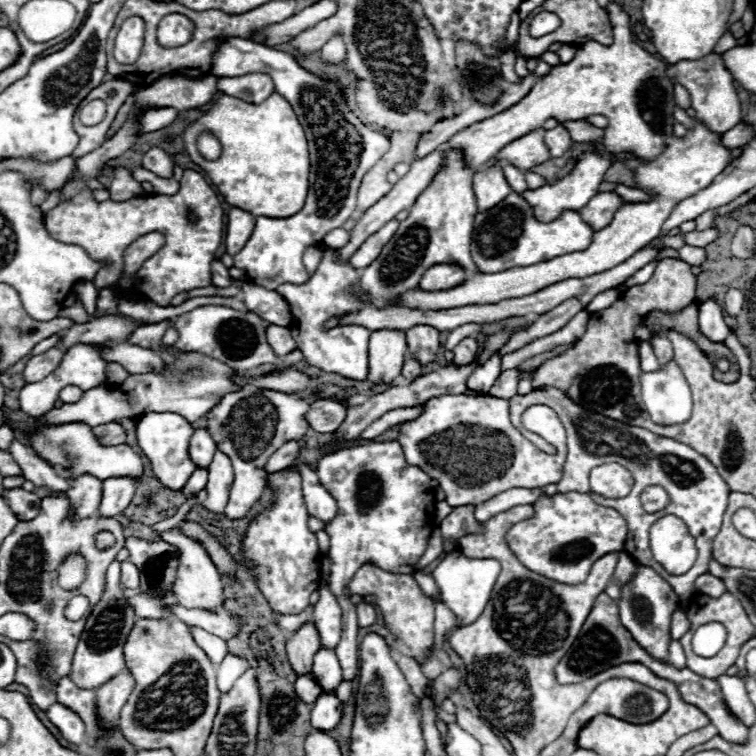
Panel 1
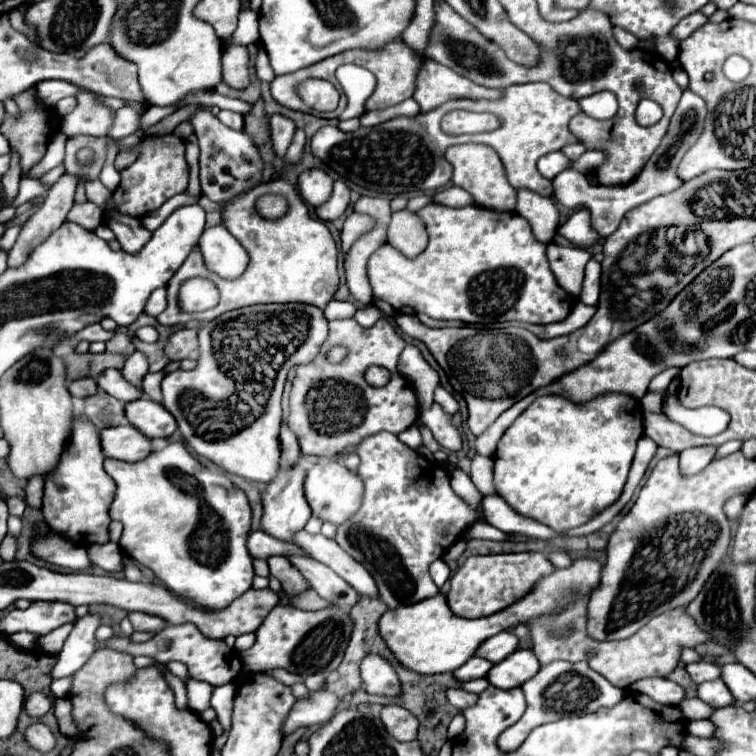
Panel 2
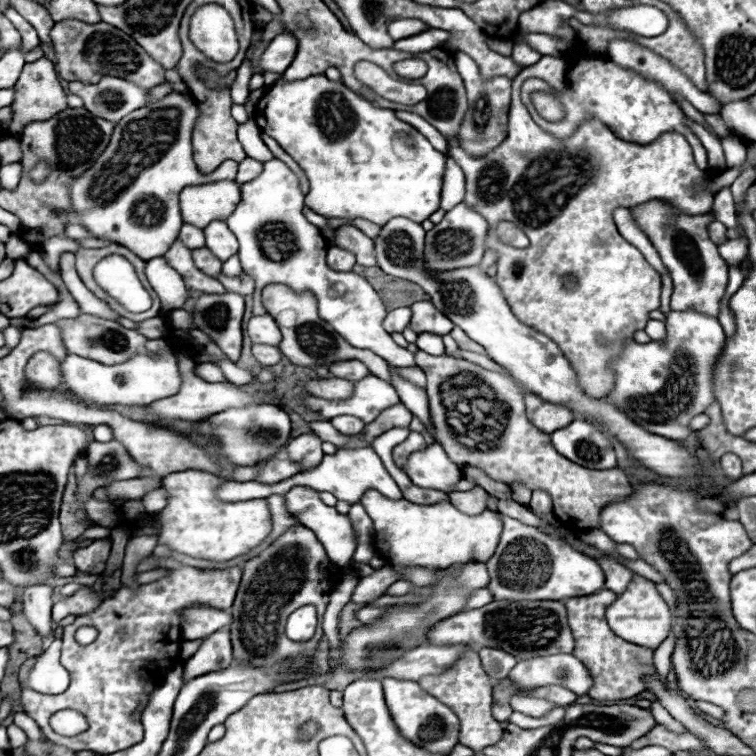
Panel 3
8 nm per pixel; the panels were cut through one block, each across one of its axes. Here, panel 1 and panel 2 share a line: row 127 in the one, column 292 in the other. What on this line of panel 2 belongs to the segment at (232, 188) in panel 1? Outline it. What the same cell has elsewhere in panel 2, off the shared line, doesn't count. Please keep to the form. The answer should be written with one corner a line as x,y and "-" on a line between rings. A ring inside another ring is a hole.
310,168
300,174
298,190
284,180
276,180
270,184
260,184
254,190
232,200
224,208
222,224
242,244
244,250
248,250
250,262
248,262
246,272
236,280
218,278
218,274
206,270
206,264
202,262
202,252
198,250
198,246
194,246
194,250
186,258
182,270
178,270
178,276
174,276
168,282
168,288
166,288
168,306
158,316
158,322
166,324
166,326
186,324
190,320
208,322
228,310
236,310
236,308
244,308
244,306
252,306
252,304
268,304
268,302
280,302
280,304
306,302
306,304
314,304
324,310
338,288
338,268
336,268
338,250
336,250
336,243
325,222
313,218
307,204
326,202
332,194
332,186
334,186
334,180
324,170
-
264,194
280,194
286,198
289,208
282,218
266,220
258,214
256,200
-
192,276
206,276
206,278
214,280
216,284
220,284
220,304
216,308
206,310
204,314
184,314
178,308
178,288
186,278
192,278

